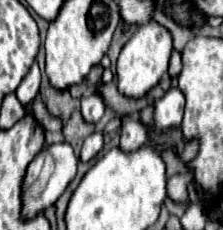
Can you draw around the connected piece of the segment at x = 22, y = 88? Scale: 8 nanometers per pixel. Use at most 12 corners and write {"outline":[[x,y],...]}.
{"outline":[[34,62],[30,72],[16,88],[24,106],[34,100],[40,90],[40,70]]}

